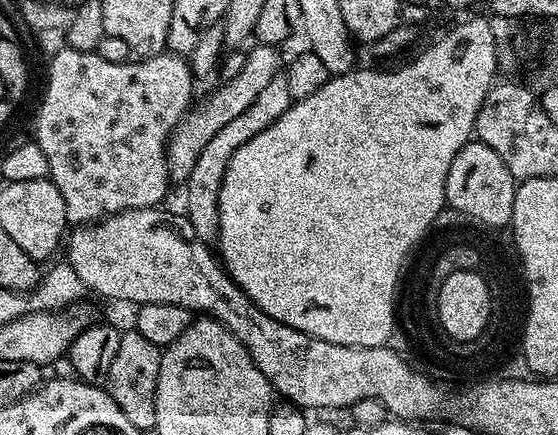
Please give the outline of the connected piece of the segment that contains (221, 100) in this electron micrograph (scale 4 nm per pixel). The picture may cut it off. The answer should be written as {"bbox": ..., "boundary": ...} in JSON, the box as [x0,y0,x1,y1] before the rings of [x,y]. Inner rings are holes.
{"bbox":[166,43,284,181],"boundary":[[[255,43],[253,47],[246,52],[246,61],[240,74],[226,78],[215,92],[208,93],[202,101],[199,99],[174,129],[170,143],[166,145],[171,181],[186,181],[192,174],[192,166],[196,166],[196,158],[200,158],[204,151],[204,146],[208,146],[208,142],[212,142],[212,138],[216,138],[216,134],[220,134],[220,130],[232,122],[232,118],[244,114],[244,110],[248,110],[248,106],[252,106],[252,102],[256,102],[259,94],[267,88],[268,82],[280,75],[284,60],[278,57],[279,49],[273,44]]]}

